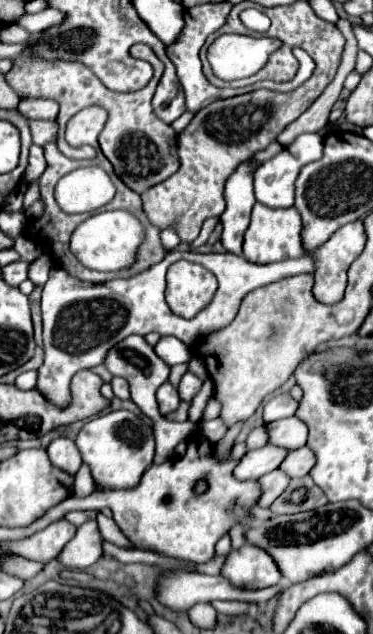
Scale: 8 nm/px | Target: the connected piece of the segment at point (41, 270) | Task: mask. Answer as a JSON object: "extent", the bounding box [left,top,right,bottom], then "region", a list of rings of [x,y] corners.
{"extent":[28,254,50,286],"region":[[[42,254],[36,262],[30,264],[28,270],[28,278],[36,284],[36,286],[44,286],[48,280],[48,272],[50,272],[50,256]]]}

